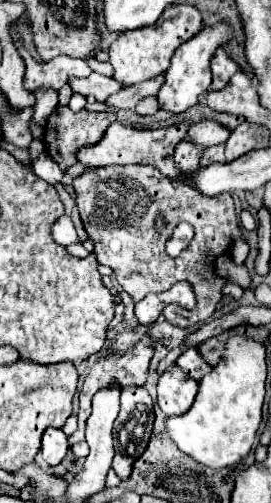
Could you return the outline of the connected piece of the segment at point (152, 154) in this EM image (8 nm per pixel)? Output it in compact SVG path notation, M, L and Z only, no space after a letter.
M189 121L171 125L171 127L163 127L163 129L133 129L133 127L125 127L121 123L113 123L107 133L105 139L101 139L97 145L93 145L93 149L83 147L81 153L77 153L77 159L83 165L91 165L91 167L105 167L105 165L129 165L129 163L139 163L139 165L155 165L165 177L169 177L171 181L181 181L181 177L187 177L183 171L179 171L175 167L173 161L173 151L177 147L177 143L181 143L187 137L187 129L189 129Z

